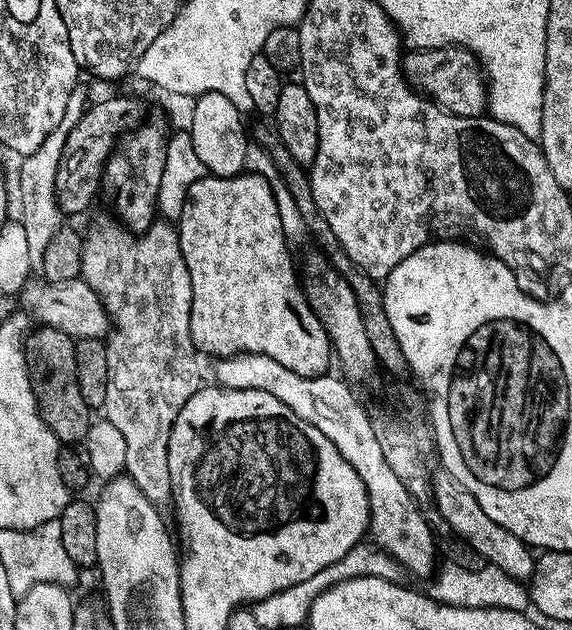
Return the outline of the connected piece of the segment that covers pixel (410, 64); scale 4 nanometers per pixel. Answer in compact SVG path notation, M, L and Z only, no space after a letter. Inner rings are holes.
M443 46L433 50L409 49L402 58L402 69L404 77L412 83L419 93L429 97L437 106L451 114L466 116L467 118L479 118L488 109L488 91L486 89L486 78L482 73L482 63L476 55L464 46Z

